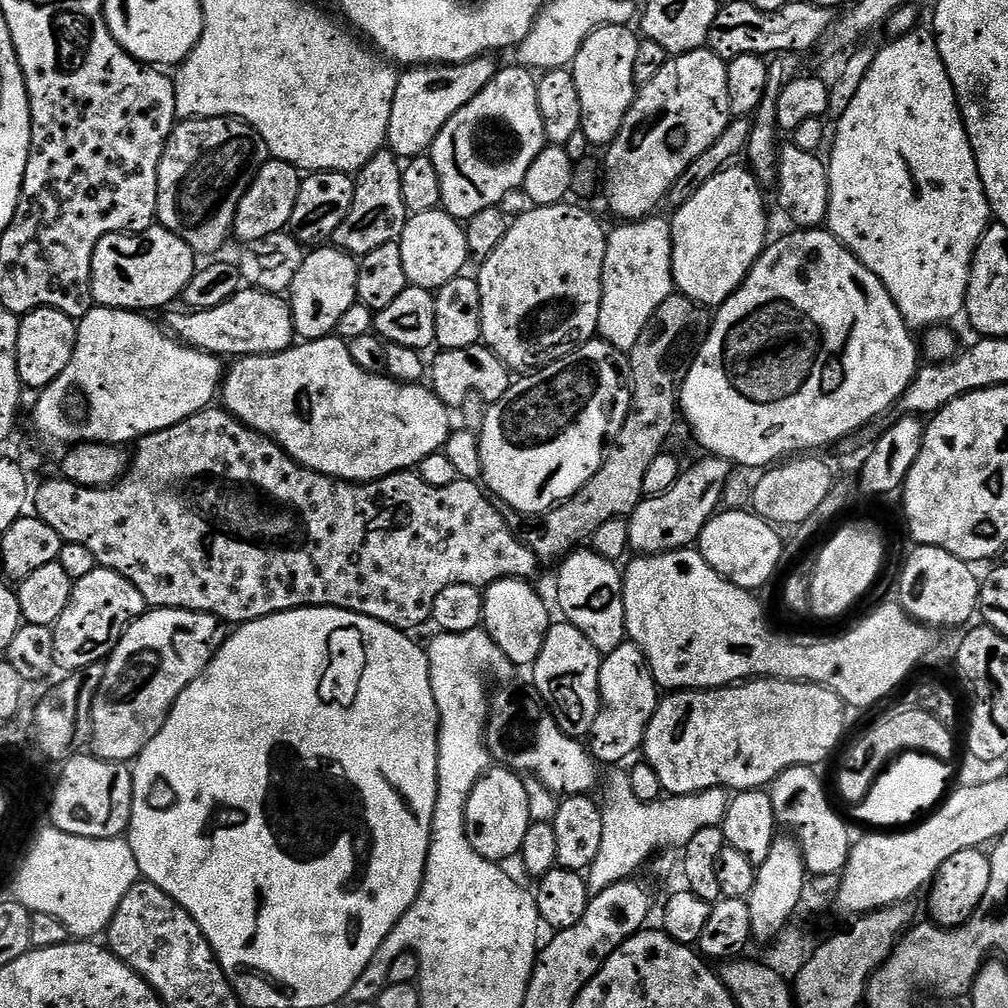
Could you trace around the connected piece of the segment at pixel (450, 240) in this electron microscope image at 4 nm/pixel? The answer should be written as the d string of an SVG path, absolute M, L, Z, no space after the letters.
M443 210L418 214L417 216L409 215L398 243L402 250L402 267L406 269L406 278L413 288L435 290L446 286L446 282L450 282L455 276L461 275L467 269L464 267L470 264L464 224Z

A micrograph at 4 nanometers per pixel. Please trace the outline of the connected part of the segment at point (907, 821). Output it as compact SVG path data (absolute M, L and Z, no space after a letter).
M902 748L890 755L892 762L886 762L886 766L878 770L876 778L870 779L870 784L864 792L866 796L858 810L858 816L866 823L876 824L872 826L879 826L884 830L911 825L921 814L935 809L949 791L948 783L952 780L954 766L954 756L936 756L934 760L924 760L922 750Z

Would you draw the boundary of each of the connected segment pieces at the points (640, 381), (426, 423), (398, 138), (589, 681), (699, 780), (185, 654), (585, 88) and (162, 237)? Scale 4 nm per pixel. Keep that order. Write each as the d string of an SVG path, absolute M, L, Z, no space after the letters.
M679 294L668 296L666 302L662 302L662 306L654 310L650 322L646 322L642 334L638 334L638 342L634 342L632 351L627 353L628 371L632 382L630 410L626 414L624 425L614 433L614 443L607 449L602 466L594 474L594 478L590 478L590 482L586 482L582 490L574 493L569 500L563 500L547 515L525 516L524 513L513 510L508 504L499 505L500 513L504 516L506 523L520 537L521 542L534 553L541 565L559 565L565 556L587 545L598 530L598 526L611 520L631 516L641 500L645 499L642 481L646 478L646 469L653 464L654 458L658 458L660 452L665 451L667 444L664 443L671 438L672 431L676 428L676 420L678 424L679 391L689 368L692 367L692 359L708 337L709 327L710 312L703 304L696 304L690 298Z
M335 335L323 336L320 340L310 340L297 343L278 354L269 356L242 356L235 361L232 369L225 371L222 376L222 401L223 407L231 416L236 416L255 432L261 432L263 436L269 436L280 449L288 456L293 456L304 468L314 470L318 474L332 476L335 480L350 480L357 484L367 484L370 480L381 480L382 477L390 475L391 472L403 472L415 469L430 454L441 451L444 443L448 440L454 425L450 417L450 410L436 397L431 387L423 383L399 384L398 381L390 379L386 374L379 372L367 372L350 358L350 350L345 341Z
M480 56L476 60L471 60L465 64L422 64L409 67L399 73L400 81L394 90L394 106L390 110L390 126L388 127L387 147L397 158L411 158L413 156L425 155L431 149L432 143L438 138L442 126L466 106L484 89L498 71L498 64L495 59L488 56Z
M567 622L559 623L553 623L549 627L546 642L538 654L536 663L531 665L530 672L532 672L533 680L531 683L538 695L547 702L548 709L552 711L552 716L558 722L560 729L567 736L584 738L591 733L594 722L600 713L600 661L602 654L590 642L590 638L586 638L586 634L582 634L582 630L578 630Z
M752 678L747 682L737 682L727 688L702 688L699 690L676 690L665 695L660 703L656 705L654 718L650 718L650 726L644 735L644 746L642 749L643 759L658 774L658 782L665 793L673 796L685 796L711 788L723 788L735 790L736 792L751 792L753 790L764 790L771 785L788 768L803 768L805 766L820 766L824 759L835 750L844 736L844 712L846 705L838 694L834 694L829 688L820 684L809 684L802 680L774 680L771 678Z
M152 608L132 621L117 642L112 655L105 663L105 678L98 686L97 696L93 698L92 733L90 739L91 755L99 760L135 761L142 750L162 730L168 712L174 702L206 670L221 643L222 621L205 612L191 612L181 608Z
M607 24L588 35L586 42L582 42L582 50L578 50L578 58L570 65L574 86L578 86L578 102L582 102L580 130L589 145L611 144L634 102L638 91L634 82L634 57L640 42L641 37L631 27Z
M159 226L147 228L145 232L129 234L126 232L111 232L109 236L103 236L98 242L98 246L92 255L92 299L101 308L126 308L129 310L148 310L144 308L164 308L167 309L171 300L179 301L184 294L184 288L190 282L190 278L196 273L198 267L197 253L190 250L190 246L186 246L186 242L182 242L182 238L178 238L178 234L174 234L170 230Z

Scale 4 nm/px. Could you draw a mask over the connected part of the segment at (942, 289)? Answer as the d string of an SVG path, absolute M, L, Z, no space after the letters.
M917 30L905 36L897 36L887 41L889 44L877 51L873 65L867 70L862 84L858 88L846 114L834 124L836 137L831 137L832 153L826 156L828 165L828 181L830 182L830 202L828 203L827 231L831 232L845 248L851 250L866 267L886 286L890 298L894 298L894 306L908 323L909 329L927 330L933 326L944 326L956 315L964 312L964 299L968 293L968 279L972 276L972 259L980 239L990 226L990 209L988 199L982 186L982 178L978 174L978 166L974 158L974 150L970 146L970 138L964 129L964 119L960 116L960 107L954 94L954 86L950 82L950 74L946 74L946 66L940 57L936 45L936 37L931 31Z

